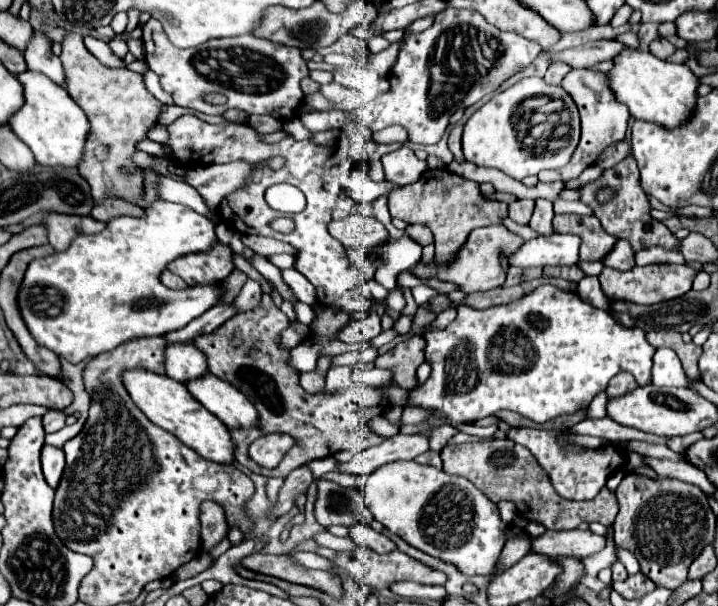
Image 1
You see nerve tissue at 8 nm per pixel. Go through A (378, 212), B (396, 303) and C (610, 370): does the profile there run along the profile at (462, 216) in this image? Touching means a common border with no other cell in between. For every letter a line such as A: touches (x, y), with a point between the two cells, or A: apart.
A: touches (388, 207)
B: apart
C: apart

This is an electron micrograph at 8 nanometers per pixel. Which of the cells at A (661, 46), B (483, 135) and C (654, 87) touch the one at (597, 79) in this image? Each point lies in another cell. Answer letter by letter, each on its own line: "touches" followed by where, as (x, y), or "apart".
A: apart
B: touches (557, 168)
C: touches (615, 96)

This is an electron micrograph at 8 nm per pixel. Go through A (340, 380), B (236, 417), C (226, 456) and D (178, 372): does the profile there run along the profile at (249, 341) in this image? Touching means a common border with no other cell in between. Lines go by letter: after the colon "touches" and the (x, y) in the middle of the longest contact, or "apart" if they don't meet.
A: touches (336, 391)
B: touches (244, 396)
C: touches (232, 444)
D: touches (203, 355)

